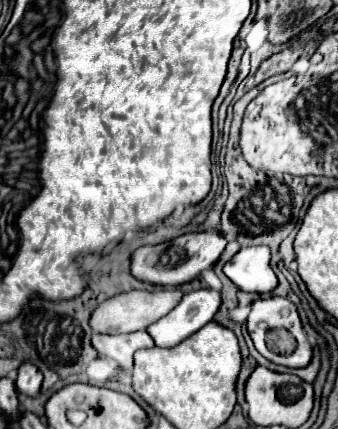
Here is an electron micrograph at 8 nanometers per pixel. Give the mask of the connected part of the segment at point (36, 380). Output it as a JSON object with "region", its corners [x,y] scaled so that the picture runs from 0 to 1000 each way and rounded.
{"region":[[[77,844],[53,858],[53,881],[47,881],[47,904],[59,918],[77,918],[77,923],[107,923],[118,914],[118,900],[124,900],[124,867]]]}

